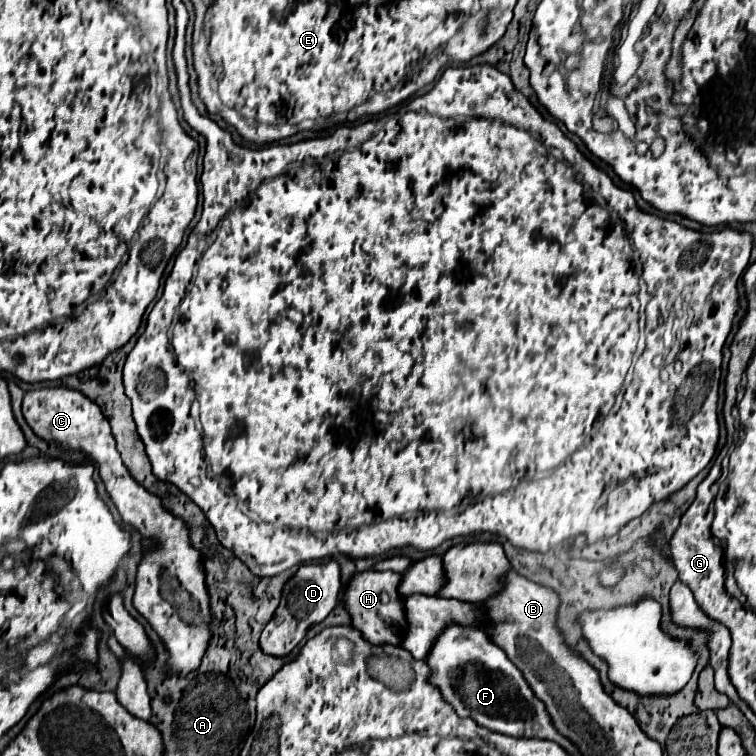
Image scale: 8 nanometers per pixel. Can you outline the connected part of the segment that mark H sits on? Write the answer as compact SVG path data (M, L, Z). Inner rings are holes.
M362 572L356 574L346 590L344 602L348 606L348 612L352 616L352 626L358 628L374 646L400 646L406 630L406 608L404 598L398 592L398 586L402 582L402 574L398 572Z

